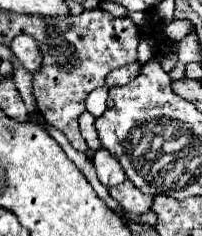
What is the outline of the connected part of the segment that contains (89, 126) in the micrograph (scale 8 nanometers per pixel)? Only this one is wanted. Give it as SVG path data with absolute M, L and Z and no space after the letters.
M83 111L81 117L79 117L79 127L81 127L81 135L85 139L85 143L89 145L91 151L97 151L101 145L99 145L99 139L97 139L97 131L95 131L95 117L89 113L89 111Z

